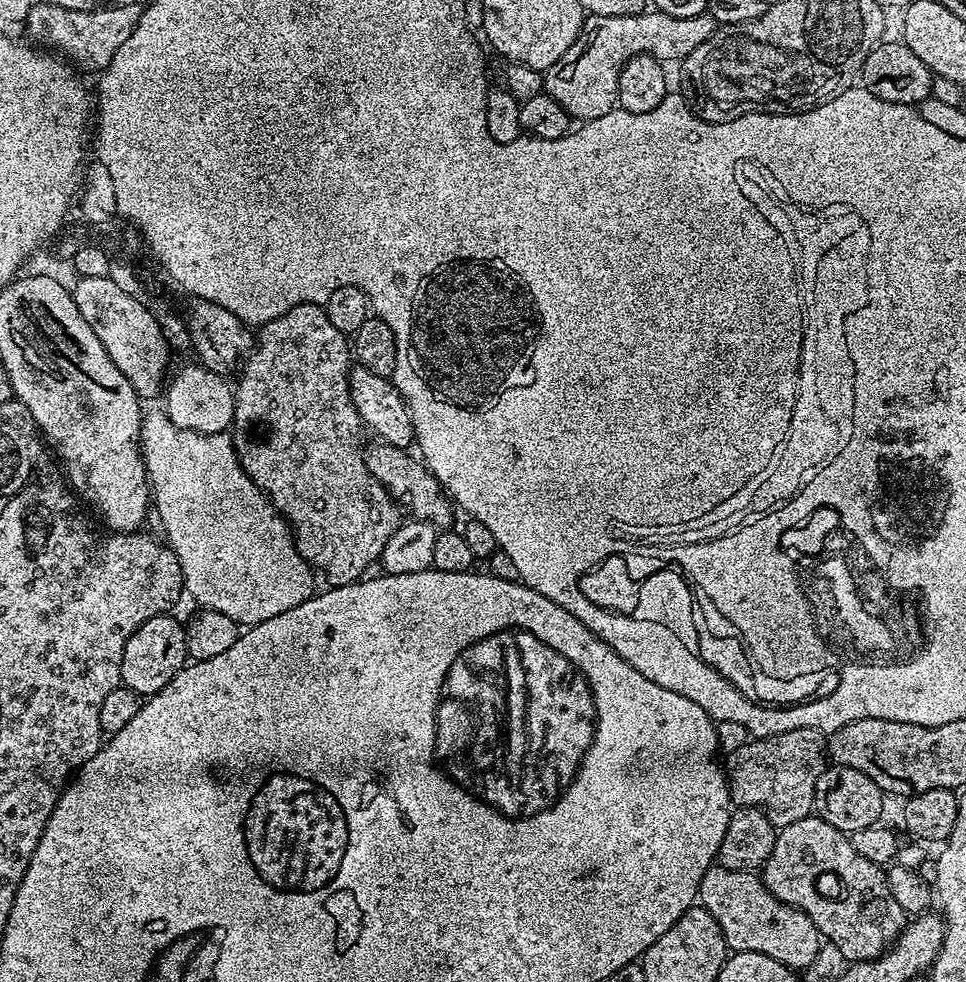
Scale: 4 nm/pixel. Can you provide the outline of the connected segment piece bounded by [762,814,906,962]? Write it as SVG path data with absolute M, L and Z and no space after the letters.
M818 815L807 816L777 831L774 850L770 850L770 858L762 869L762 879L774 898L801 908L814 922L821 937L827 943L829 940L845 956L845 961L879 959L883 952L895 944L904 930L906 913L902 906L898 906L894 894L890 894L885 869L862 858L845 833L830 826L830 822Z

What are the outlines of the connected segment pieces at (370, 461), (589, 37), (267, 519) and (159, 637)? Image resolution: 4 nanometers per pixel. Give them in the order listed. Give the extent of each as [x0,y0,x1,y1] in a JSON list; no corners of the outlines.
[[364,439,453,530],[543,10,717,121],[140,410,318,626],[120,614,189,698]]

